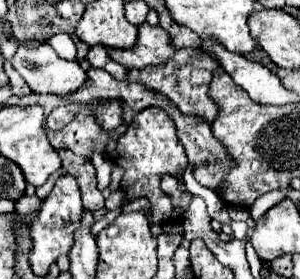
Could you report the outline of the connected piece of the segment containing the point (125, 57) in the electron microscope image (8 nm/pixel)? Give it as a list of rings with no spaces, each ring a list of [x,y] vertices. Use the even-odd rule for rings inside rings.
[[[143,22],[139,26],[139,36],[133,48],[127,50],[109,50],[111,58],[119,62],[125,68],[145,68],[149,64],[161,64],[173,58],[175,46],[171,42],[171,36],[161,26],[151,26]]]

